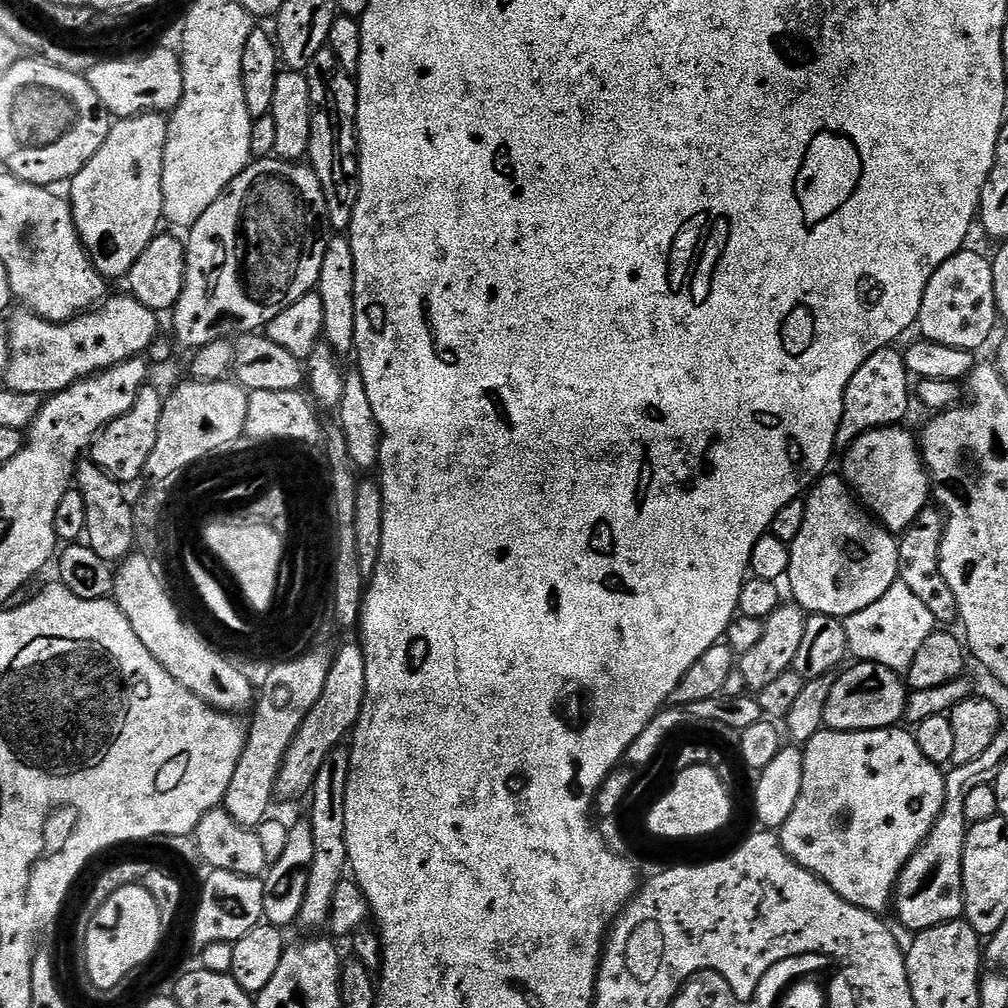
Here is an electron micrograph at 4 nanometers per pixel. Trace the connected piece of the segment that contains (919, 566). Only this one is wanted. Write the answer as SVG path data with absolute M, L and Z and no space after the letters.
M929 506L918 514L918 518L899 537L900 545L900 575L899 579L904 580L910 586L920 601L934 614L937 625L952 626L960 619L958 610L958 598L946 586L946 582L940 573L940 543L944 541L945 518L939 507Z

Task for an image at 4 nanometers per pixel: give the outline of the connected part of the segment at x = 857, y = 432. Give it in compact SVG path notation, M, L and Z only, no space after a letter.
M889 346L870 354L862 366L858 366L858 374L850 378L844 395L842 422L836 435L837 449L846 450L862 434L875 428L891 428L905 423L908 416L908 396L910 400L910 373L904 361L904 352Z

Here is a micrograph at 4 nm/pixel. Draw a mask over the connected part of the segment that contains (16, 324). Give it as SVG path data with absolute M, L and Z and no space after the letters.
M131 294L111 296L103 301L102 306L97 306L64 324L43 320L42 317L35 316L27 310L13 311L12 320L7 321L8 372L2 378L7 388L22 394L38 394L41 398L47 398L79 384L81 380L95 376L98 372L143 357L161 331L160 324L156 321L159 320L157 313L142 306L142 302L138 302Z

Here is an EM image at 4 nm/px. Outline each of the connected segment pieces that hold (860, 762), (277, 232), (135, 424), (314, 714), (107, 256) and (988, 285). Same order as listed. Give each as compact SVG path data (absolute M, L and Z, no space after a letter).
M893 726L891 728L875 728L869 732L833 732L822 730L807 744L803 745L804 773L802 774L802 794L798 802L794 802L794 810L790 810L790 818L779 828L778 835L780 844L786 850L786 854L798 866L810 870L830 890L834 890L846 902L858 906L867 912L884 914L889 911L890 901L894 896L894 889L897 880L900 879L900 872L908 865L908 859L920 849L920 845L927 840L940 811L944 808L944 778L945 773L939 767L924 757L922 750L918 750L916 737L911 731L903 732L903 727Z
M260 158L249 164L245 172L238 174L238 178L234 178L234 182L230 182L228 189L217 198L214 206L210 206L210 210L206 210L206 214L202 214L202 218L198 218L198 222L194 222L187 233L184 289L178 298L174 311L171 313L171 316L173 315L172 328L176 331L176 336L174 335L175 343L181 349L199 350L215 340L232 338L237 334L252 334L257 330L267 329L268 323L274 318L278 318L278 314L282 314L282 310L294 306L294 302L298 302L298 298L302 298L307 292L315 289L322 274L322 258L326 258L326 246L329 239L328 207L322 190L322 182L318 182L318 174L314 169L304 162L293 162L279 158Z
M145 386L138 394L134 406L130 406L126 414L114 418L114 422L106 425L103 432L92 441L91 463L98 465L107 476L125 486L131 486L136 479L144 476L144 467L154 451L154 442L158 442L158 422L162 418L164 396L152 387Z
M359 643L344 644L332 657L325 690L313 709L306 714L300 732L290 742L286 750L280 773L277 776L275 795L281 800L296 800L299 796L307 797L316 781L322 762L335 748L345 743L346 737L360 721L360 711L366 698L366 658Z
M158 112L117 119L98 154L70 181L72 217L80 241L94 267L105 278L127 277L142 250L146 250L161 231L160 224L164 220L162 162L168 121L167 115Z
M961 250L934 270L934 278L922 294L918 329L923 339L935 344L980 350L998 325L994 274L989 257L968 251Z

